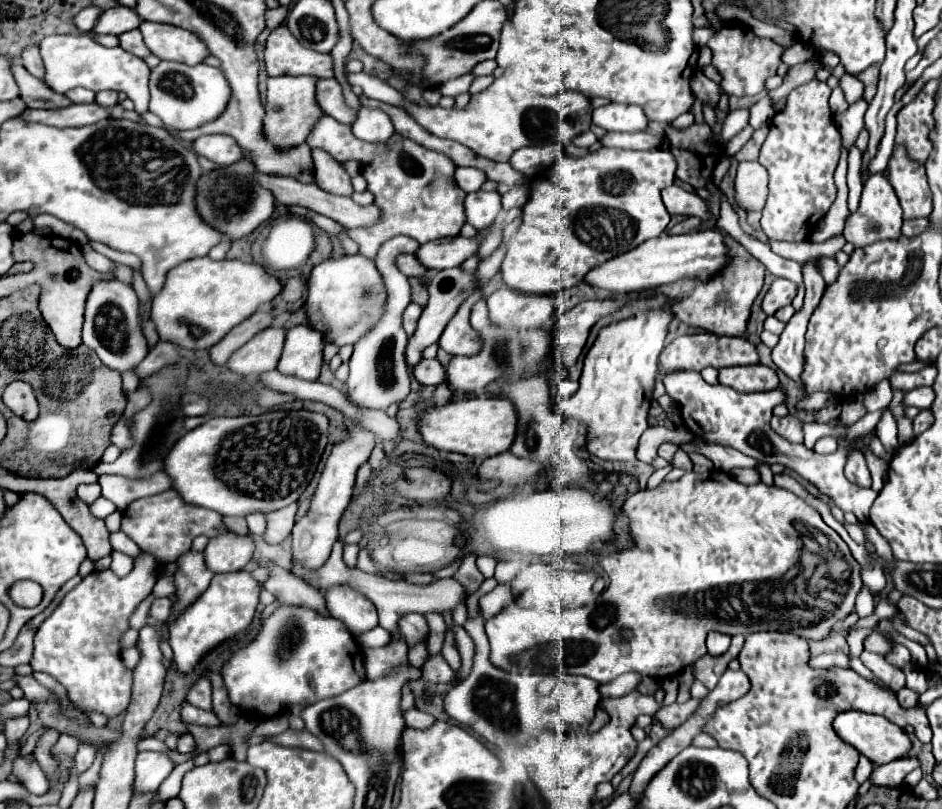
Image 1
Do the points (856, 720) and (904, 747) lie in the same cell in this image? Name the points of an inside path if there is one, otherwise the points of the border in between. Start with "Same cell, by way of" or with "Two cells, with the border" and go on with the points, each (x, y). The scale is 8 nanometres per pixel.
Same cell, by way of (899, 749)

